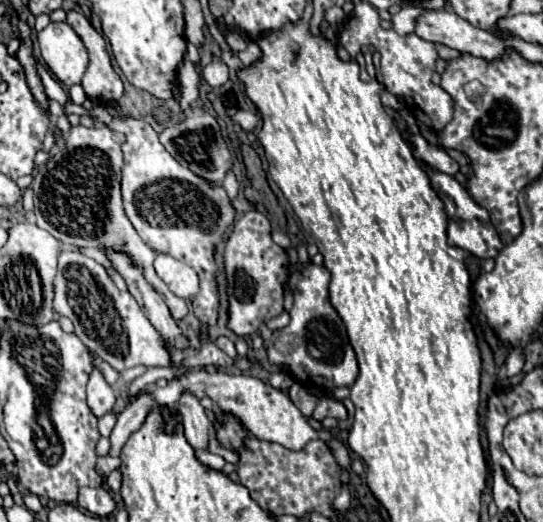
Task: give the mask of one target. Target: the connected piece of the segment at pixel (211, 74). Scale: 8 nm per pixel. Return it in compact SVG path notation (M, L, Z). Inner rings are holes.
M209 63L203 67L203 81L211 87L221 87L229 79L229 69L225 63Z

